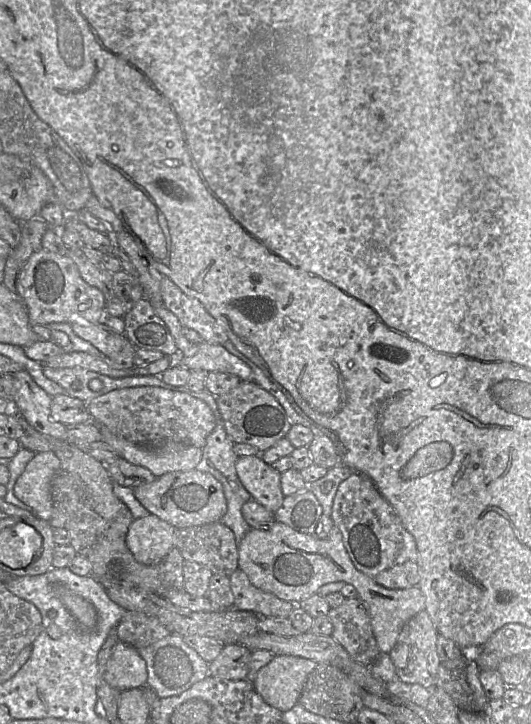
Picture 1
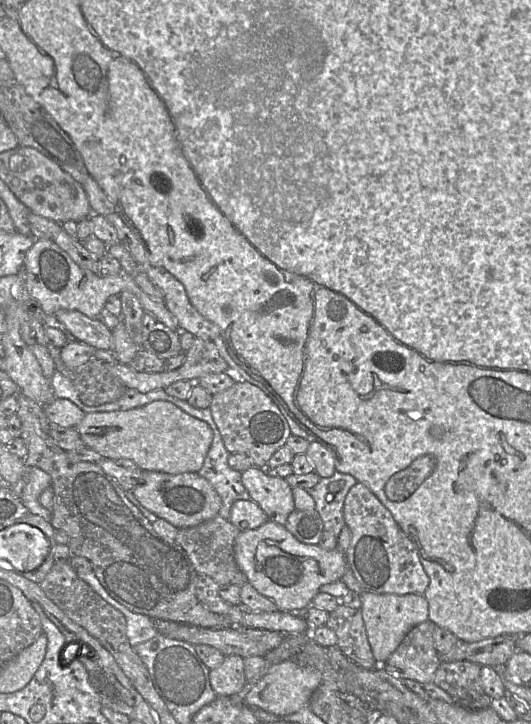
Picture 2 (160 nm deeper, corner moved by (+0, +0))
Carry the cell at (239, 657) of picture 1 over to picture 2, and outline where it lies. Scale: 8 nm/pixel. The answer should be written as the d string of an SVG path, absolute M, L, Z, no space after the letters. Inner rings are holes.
M237 655L225 656L218 667L210 670L209 680L217 697L230 697L241 692L247 683L244 659Z

